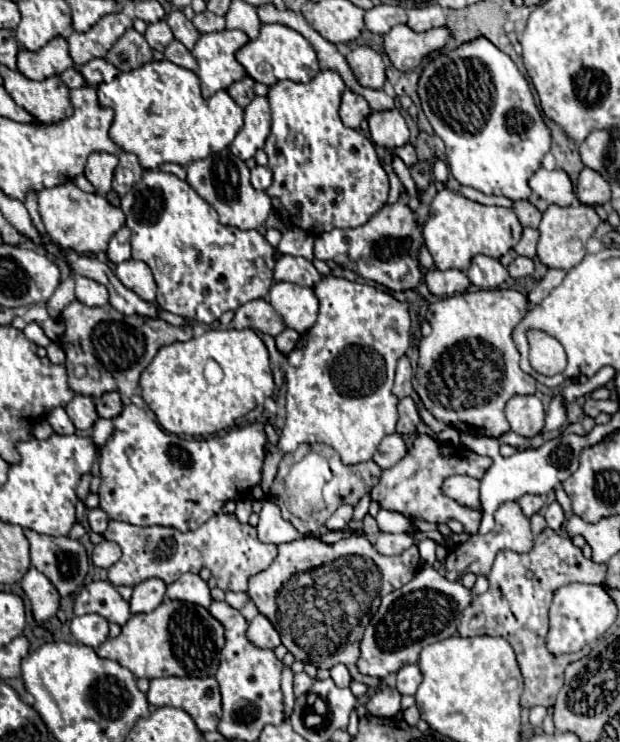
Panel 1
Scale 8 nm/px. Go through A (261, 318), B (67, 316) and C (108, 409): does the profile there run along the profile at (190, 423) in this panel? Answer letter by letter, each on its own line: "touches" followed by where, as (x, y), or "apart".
A: touches (242, 328)
B: touches (154, 357)
C: apart

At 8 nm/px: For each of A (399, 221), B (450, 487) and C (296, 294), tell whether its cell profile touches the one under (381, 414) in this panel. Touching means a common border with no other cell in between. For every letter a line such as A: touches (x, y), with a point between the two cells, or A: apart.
A: touches (383, 289)
B: apart
C: touches (318, 312)

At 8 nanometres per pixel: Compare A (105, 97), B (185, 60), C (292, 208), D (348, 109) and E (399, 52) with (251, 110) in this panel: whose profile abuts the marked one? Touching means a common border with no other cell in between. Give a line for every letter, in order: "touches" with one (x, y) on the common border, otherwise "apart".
A: touches (240, 129)
B: apart
C: touches (270, 121)
D: apart
E: apart

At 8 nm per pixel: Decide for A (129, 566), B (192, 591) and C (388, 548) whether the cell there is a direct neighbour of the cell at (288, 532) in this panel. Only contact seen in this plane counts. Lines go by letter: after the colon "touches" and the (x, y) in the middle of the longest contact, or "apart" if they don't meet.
A: touches (261, 540)
B: apart
C: apart

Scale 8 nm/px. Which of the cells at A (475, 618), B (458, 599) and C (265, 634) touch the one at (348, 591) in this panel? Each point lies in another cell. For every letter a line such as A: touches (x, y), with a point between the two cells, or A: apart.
A: apart
B: touches (362, 637)
C: touches (273, 625)

